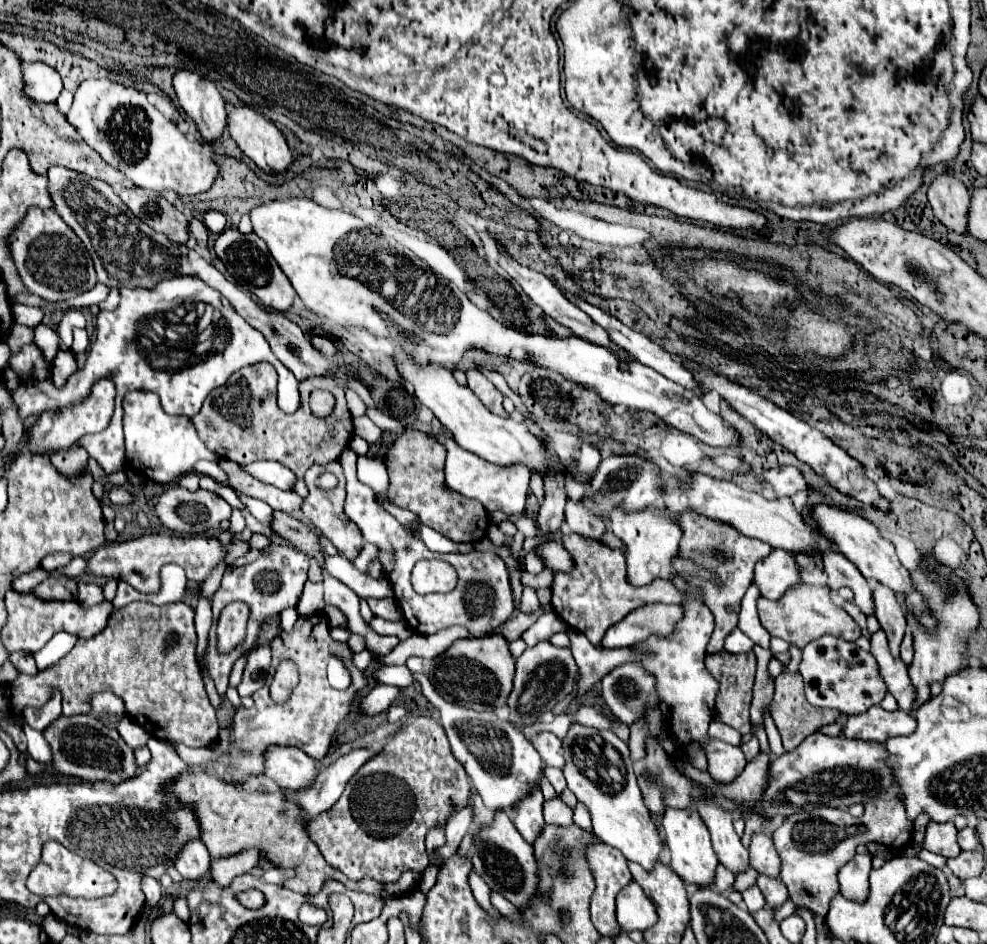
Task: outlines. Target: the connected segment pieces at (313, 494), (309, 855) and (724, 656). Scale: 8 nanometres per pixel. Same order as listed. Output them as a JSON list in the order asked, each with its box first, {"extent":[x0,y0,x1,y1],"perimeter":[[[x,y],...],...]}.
[{"extent":[301,464,363,560],"perimeter":[[[329,464],[327,468],[329,468],[329,470],[331,470],[331,468],[335,470],[333,474],[337,474],[337,478],[339,478],[339,486],[333,488],[333,490],[321,490],[321,488],[317,488],[313,482],[315,482],[315,478],[323,472],[323,468],[313,466],[313,468],[309,470],[309,474],[305,476],[305,482],[307,482],[307,486],[309,486],[309,496],[303,500],[301,510],[303,510],[305,518],[309,518],[309,522],[311,522],[323,536],[327,536],[327,538],[333,542],[333,546],[335,546],[341,554],[345,554],[349,560],[353,560],[353,558],[359,554],[361,546],[363,546],[363,538],[359,536],[359,528],[355,528],[355,524],[351,524],[351,520],[347,520],[347,516],[343,516],[343,500],[345,500],[345,478],[343,478],[343,474],[335,468],[335,464]]]},{"extent":[169,770,421,898],"perimeter":[[[201,770],[183,774],[173,786],[169,786],[169,794],[181,804],[191,804],[195,808],[195,814],[201,822],[201,840],[213,858],[223,858],[225,854],[231,854],[233,848],[239,848],[239,852],[247,848],[259,848],[263,852],[263,858],[271,864],[295,870],[295,878],[283,882],[283,886],[293,892],[317,894],[327,878],[335,878],[349,890],[365,892],[375,898],[381,898],[381,892],[387,892],[391,896],[403,896],[409,894],[411,888],[415,888],[415,884],[419,884],[421,880],[421,874],[417,872],[403,872],[401,878],[393,884],[381,884],[371,878],[349,880],[341,870],[325,862],[317,844],[307,834],[309,820],[305,818],[303,810],[297,804],[289,802],[281,790],[247,790],[233,782],[223,782],[217,776]]]},{"extent":[705,652,757,735],"perimeter":[[[719,652],[715,656],[705,658],[705,666],[707,666],[709,674],[719,682],[719,692],[715,698],[715,718],[721,720],[723,724],[735,728],[741,735],[750,733],[751,688],[753,688],[753,672],[757,668],[755,654],[753,652],[743,652],[743,654]]]}]

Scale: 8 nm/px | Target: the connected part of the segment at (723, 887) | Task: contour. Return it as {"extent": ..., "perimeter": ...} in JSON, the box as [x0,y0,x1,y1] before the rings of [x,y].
{"extent":[715,864,735,892],"perimeter":[[[719,864],[717,876],[715,876],[715,888],[717,888],[719,892],[731,892],[733,880],[735,880],[735,874],[733,874],[733,872],[727,872],[727,870],[721,868],[721,864]]]}

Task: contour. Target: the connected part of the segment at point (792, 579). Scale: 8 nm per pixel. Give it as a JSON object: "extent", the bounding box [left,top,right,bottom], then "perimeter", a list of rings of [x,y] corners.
{"extent":[753,550,801,600],"perimeter":[[[773,550],[765,560],[755,564],[753,584],[757,584],[759,594],[767,600],[779,600],[791,584],[799,582],[801,578],[793,556],[787,556],[783,550]]]}

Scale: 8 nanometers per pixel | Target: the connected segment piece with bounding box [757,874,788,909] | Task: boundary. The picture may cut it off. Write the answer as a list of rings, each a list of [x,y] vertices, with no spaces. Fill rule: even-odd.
[[[761,874],[757,878],[757,886],[761,888],[761,892],[765,896],[766,904],[770,908],[779,908],[788,898],[787,888],[783,888],[781,882],[771,882],[769,876],[763,876]]]

